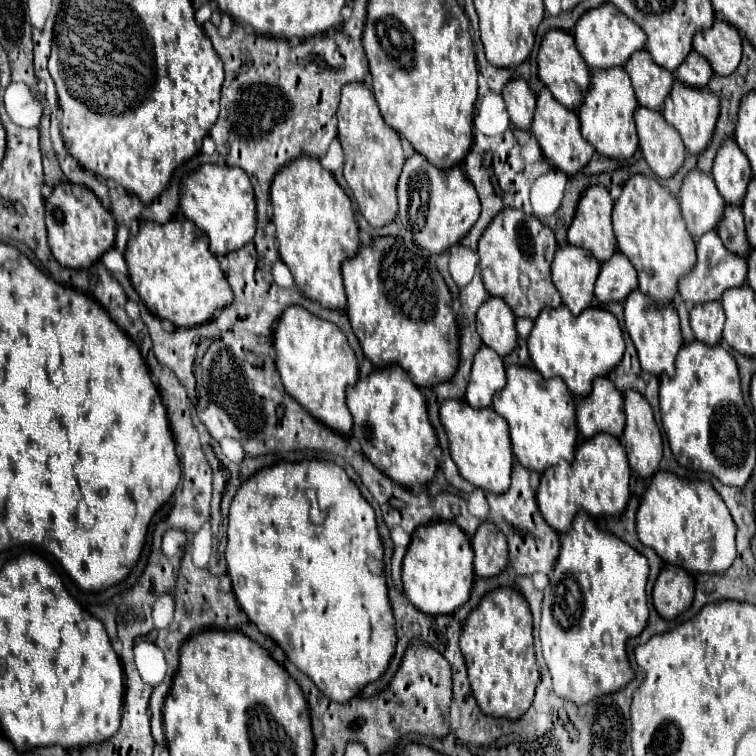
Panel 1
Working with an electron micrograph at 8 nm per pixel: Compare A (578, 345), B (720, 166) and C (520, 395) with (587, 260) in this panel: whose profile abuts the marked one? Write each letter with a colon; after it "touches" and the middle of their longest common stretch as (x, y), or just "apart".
A: touches (571, 312)
B: apart
C: apart

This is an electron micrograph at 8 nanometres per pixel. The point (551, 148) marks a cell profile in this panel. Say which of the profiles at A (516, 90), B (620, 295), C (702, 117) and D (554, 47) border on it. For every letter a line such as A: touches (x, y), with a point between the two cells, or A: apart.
A: touches (534, 112)
B: apart
C: apart
D: touches (559, 100)

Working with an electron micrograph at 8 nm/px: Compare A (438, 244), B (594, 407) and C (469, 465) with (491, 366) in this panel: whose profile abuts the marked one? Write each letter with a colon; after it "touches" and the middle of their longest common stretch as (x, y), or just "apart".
A: apart
B: apart
C: touches (476, 407)

